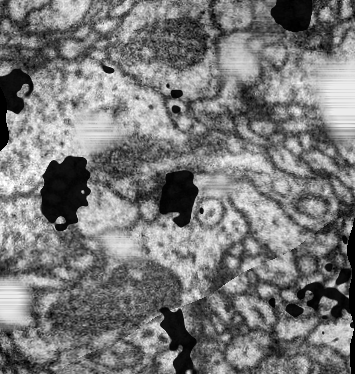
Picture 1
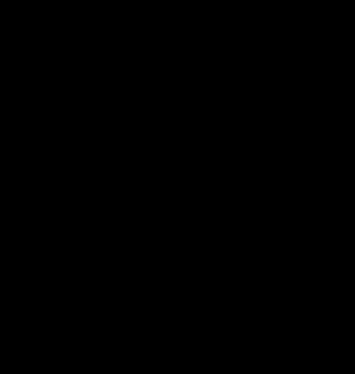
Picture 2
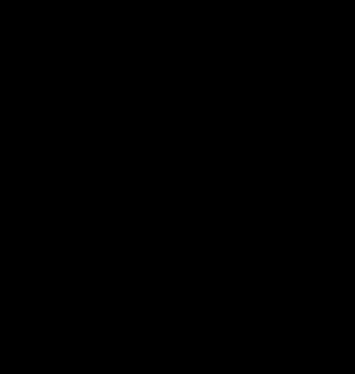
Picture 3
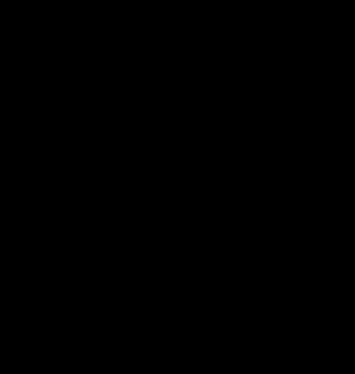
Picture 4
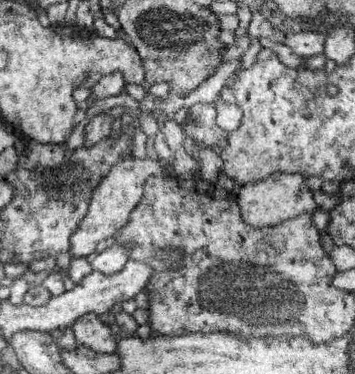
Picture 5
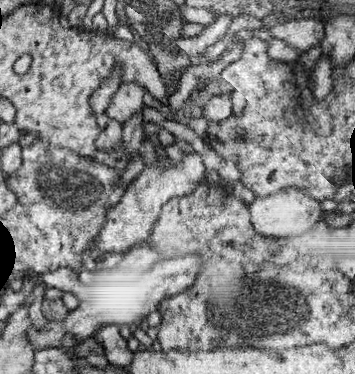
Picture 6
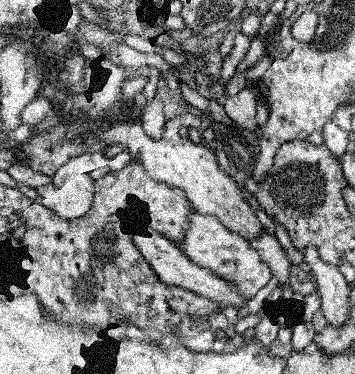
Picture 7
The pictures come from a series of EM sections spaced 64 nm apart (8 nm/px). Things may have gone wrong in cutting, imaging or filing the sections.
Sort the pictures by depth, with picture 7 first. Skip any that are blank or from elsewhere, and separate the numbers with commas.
7, 6, 5, 1

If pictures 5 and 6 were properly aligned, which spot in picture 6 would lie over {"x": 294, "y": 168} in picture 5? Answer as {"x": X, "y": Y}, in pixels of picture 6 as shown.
{"x": 306, "y": 192}

